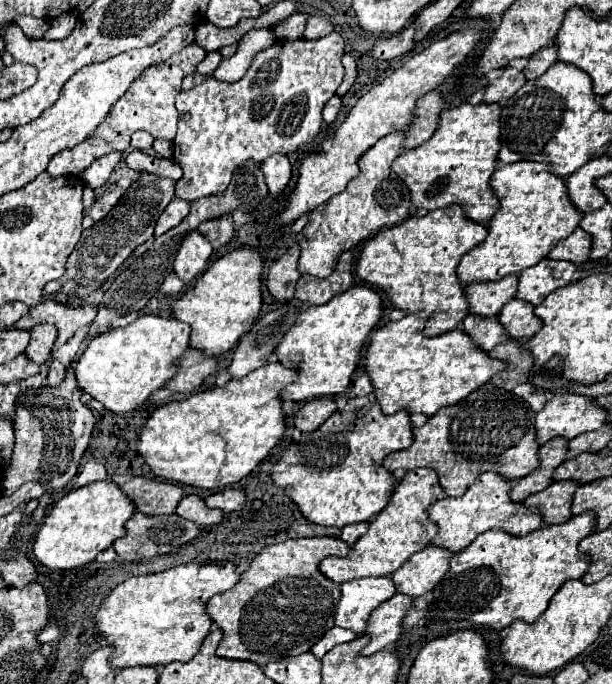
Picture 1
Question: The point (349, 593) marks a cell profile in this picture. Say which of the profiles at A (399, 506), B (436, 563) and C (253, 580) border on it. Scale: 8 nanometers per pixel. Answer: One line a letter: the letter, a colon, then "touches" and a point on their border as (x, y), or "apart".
A: touches (365, 577)
B: touches (393, 584)
C: touches (336, 604)

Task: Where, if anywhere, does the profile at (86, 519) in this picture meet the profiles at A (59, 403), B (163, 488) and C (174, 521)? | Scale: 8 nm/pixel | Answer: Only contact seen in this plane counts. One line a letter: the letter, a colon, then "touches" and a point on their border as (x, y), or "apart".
A: touches (46, 512)
B: touches (125, 495)
C: touches (123, 529)

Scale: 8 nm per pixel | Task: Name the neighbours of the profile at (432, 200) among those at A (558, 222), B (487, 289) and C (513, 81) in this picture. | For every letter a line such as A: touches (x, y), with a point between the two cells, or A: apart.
A: touches (493, 193)
B: apart
C: touches (492, 103)

